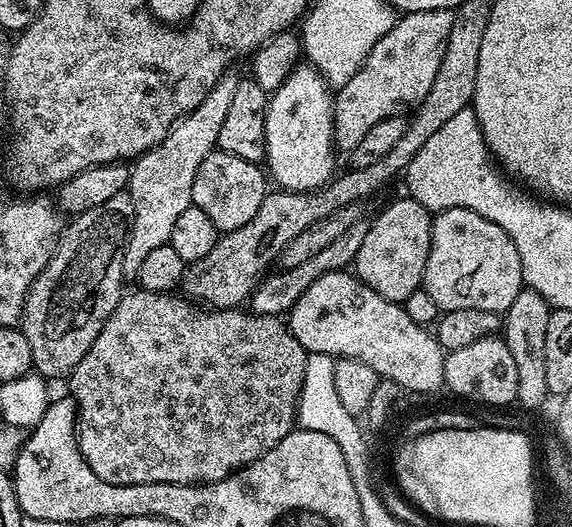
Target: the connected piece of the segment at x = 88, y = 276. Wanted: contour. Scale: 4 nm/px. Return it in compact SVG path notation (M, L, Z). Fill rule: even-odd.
M128 192L111 195L107 203L99 203L99 207L91 207L91 211L83 211L72 218L73 221L64 226L53 258L43 267L43 271L29 288L25 300L25 310L19 322L19 328L27 335L27 343L31 343L31 359L33 369L46 379L72 374L73 369L87 355L91 343L99 335L105 320L115 311L121 302L123 274L121 264L125 254L125 243L129 239L129 226L133 220L133 204Z

